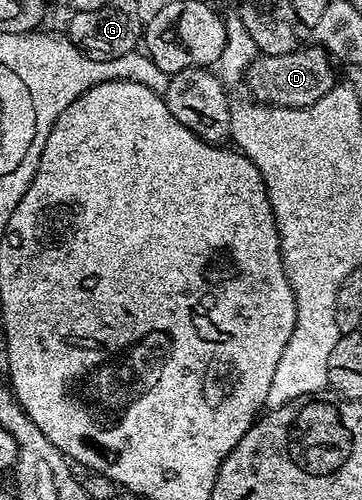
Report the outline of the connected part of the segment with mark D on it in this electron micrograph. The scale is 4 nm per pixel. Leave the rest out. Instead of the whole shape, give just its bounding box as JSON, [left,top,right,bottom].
[252,43,336,107]

